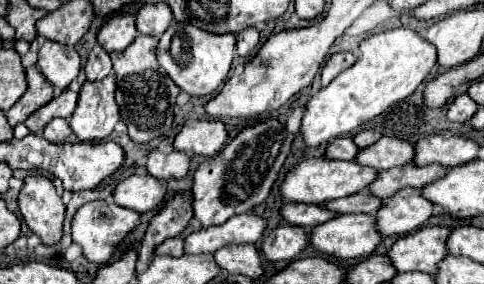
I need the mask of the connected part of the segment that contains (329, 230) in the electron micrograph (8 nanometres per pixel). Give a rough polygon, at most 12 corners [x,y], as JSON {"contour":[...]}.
{"contour":[[342,214],[310,232],[334,258],[370,256],[374,214]]}

